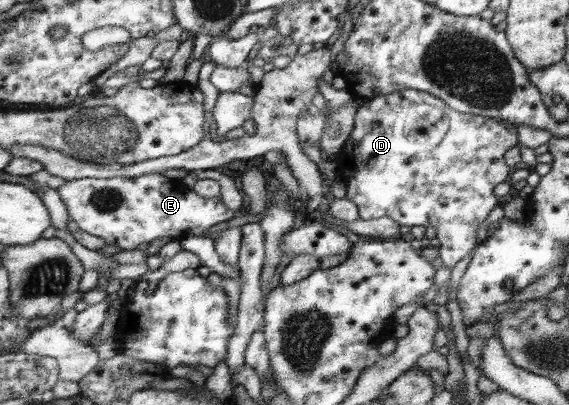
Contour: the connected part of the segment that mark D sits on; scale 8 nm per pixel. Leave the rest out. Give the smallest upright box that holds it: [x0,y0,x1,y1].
[337,89,518,269]

